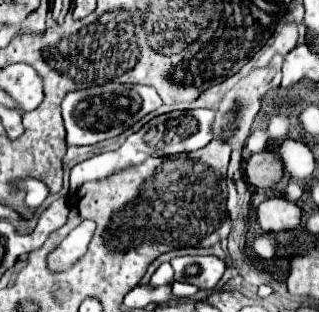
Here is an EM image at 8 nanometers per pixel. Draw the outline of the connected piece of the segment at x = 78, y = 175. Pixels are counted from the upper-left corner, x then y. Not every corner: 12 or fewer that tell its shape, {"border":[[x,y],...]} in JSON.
{"border":[[211,109],[171,111],[71,169],[71,191],[139,163],[205,147]]}

